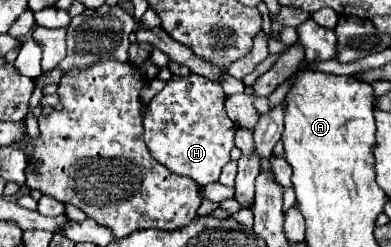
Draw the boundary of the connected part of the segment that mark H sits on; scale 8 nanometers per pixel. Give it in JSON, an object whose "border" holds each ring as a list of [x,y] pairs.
{"border":[[[189,74],[187,78],[173,76],[165,88],[147,104],[143,114],[145,144],[151,156],[179,176],[195,180],[199,186],[217,182],[221,168],[229,162],[229,152],[235,146],[235,124],[225,114],[225,92],[219,84]]]}

